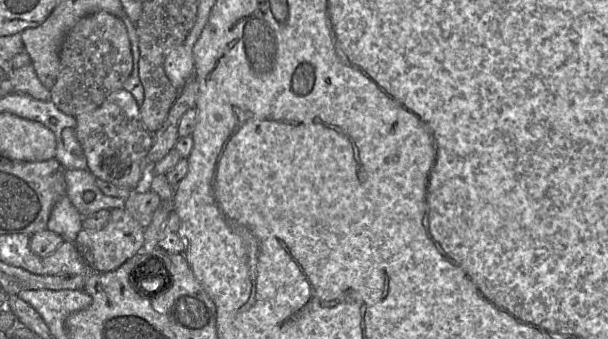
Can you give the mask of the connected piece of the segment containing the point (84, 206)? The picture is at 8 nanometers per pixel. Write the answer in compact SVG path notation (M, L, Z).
M66 169L66 195L82 216L99 210L123 209L125 200L105 195L96 185L96 176L88 169Z

